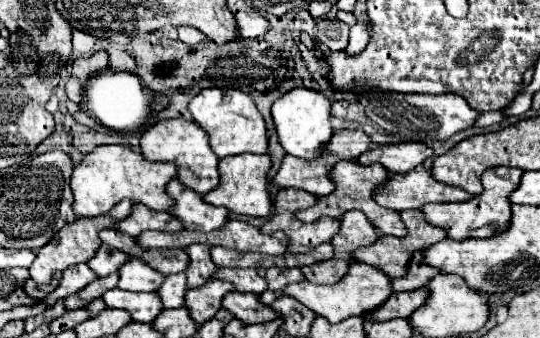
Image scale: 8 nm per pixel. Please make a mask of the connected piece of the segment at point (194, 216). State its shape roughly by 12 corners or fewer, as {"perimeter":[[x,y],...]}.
{"perimeter":[[179,179],[167,185],[171,213],[191,231],[215,231],[229,211],[203,201]]}

